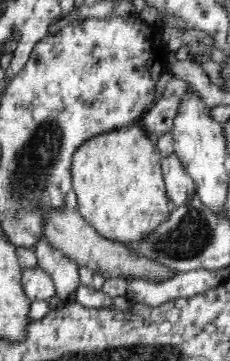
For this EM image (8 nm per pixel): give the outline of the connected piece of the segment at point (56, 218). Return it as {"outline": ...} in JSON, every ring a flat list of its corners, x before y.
{"outline":[[66,208,56,210,44,220,44,237,47,242,56,249,62,251,79,266,92,268,94,272,100,272,105,278,124,277,128,282,134,279,154,279,159,278,162,282,171,279,178,272,169,270,159,262,148,260,145,256,136,254,134,250,126,248,124,243,114,242,103,238,98,232,87,224,78,212,71,212]]}

